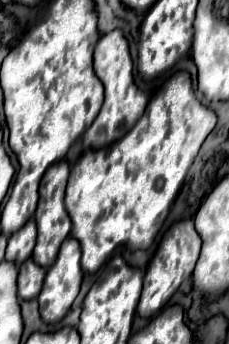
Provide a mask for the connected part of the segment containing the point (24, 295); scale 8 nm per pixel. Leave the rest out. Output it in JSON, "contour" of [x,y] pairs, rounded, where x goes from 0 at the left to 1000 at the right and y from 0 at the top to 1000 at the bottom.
{"contour":[[[140,750],[114,756],[87,773],[87,802],[79,802],[79,860],[96,872],[148,872],[175,855],[175,837],[192,826],[201,785],[175,779]]]}

